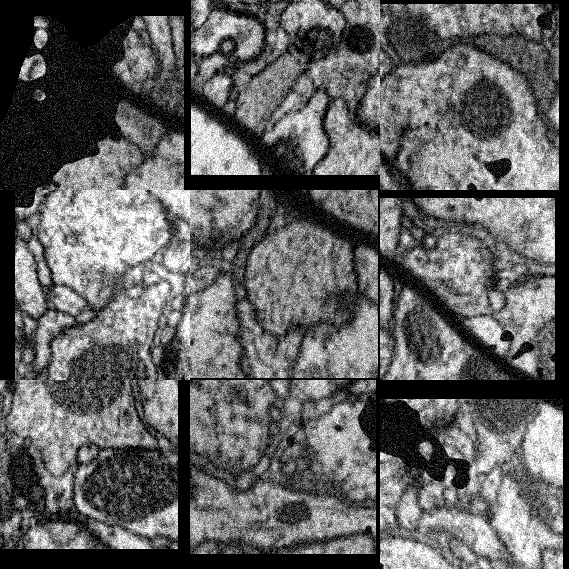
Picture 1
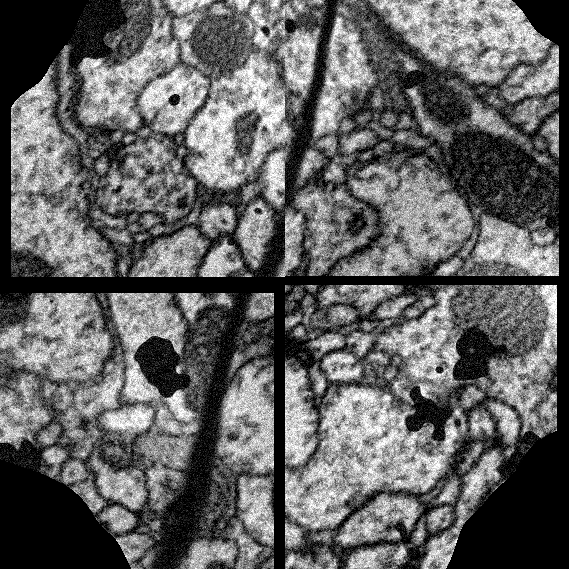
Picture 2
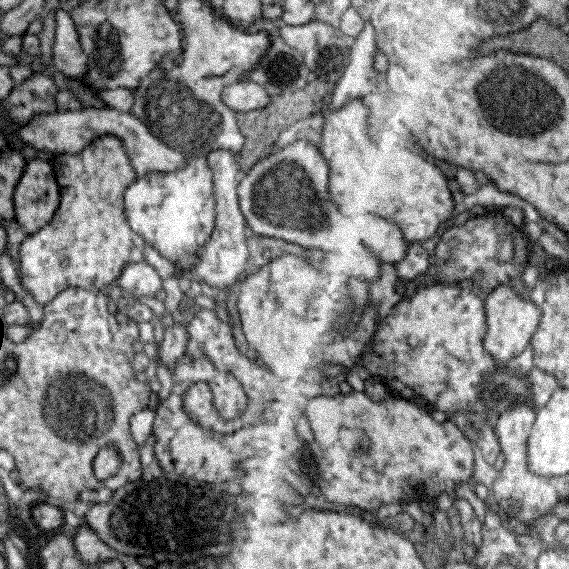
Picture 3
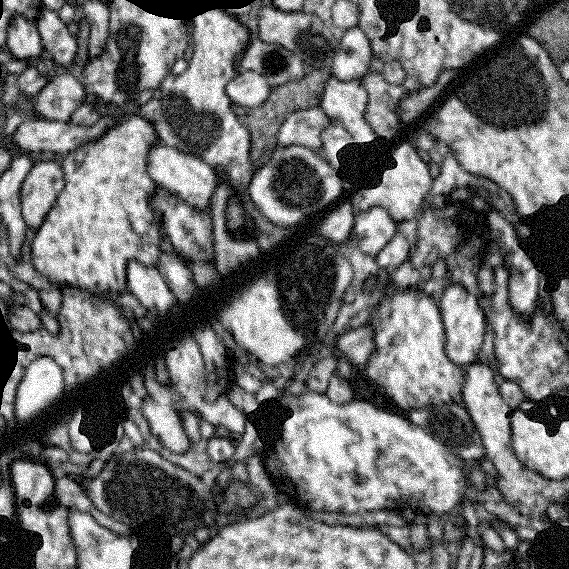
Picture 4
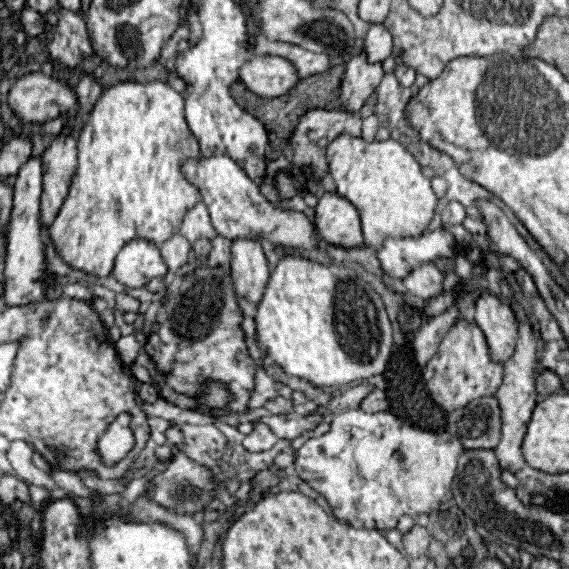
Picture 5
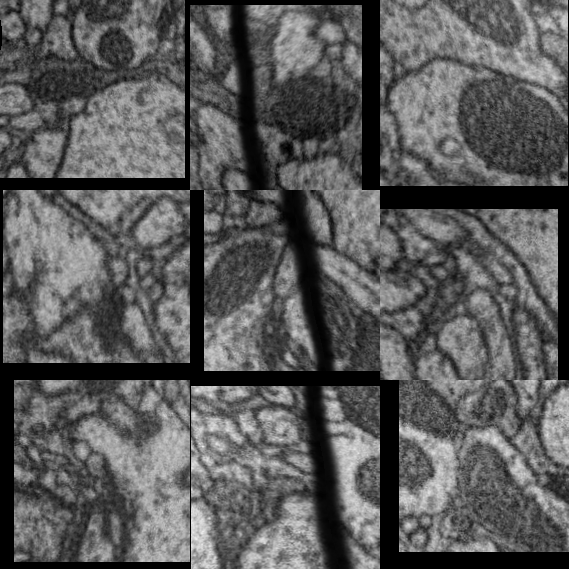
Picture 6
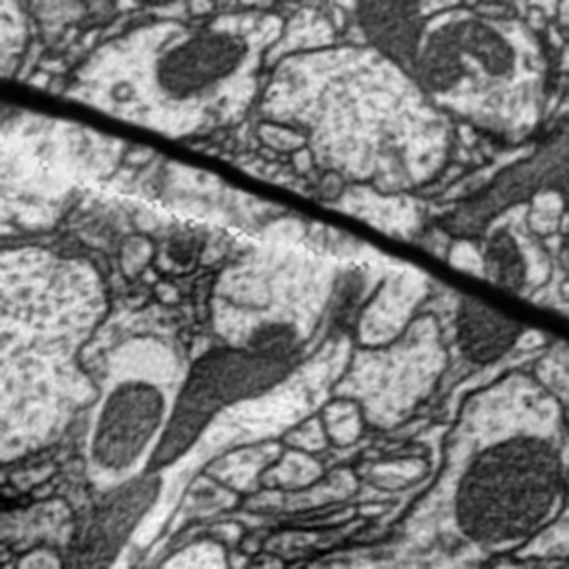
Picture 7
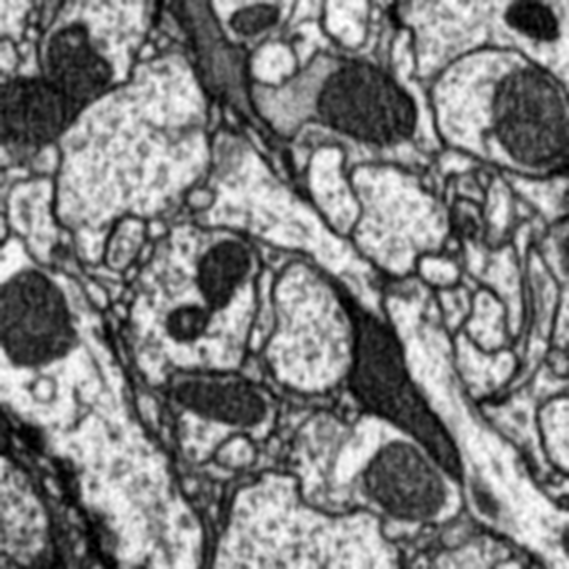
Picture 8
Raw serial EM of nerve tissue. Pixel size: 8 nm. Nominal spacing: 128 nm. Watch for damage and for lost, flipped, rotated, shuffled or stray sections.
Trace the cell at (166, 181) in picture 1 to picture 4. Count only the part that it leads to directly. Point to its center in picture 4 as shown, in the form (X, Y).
(188, 233)

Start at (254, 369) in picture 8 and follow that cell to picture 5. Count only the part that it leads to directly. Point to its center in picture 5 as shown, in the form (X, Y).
(280, 406)

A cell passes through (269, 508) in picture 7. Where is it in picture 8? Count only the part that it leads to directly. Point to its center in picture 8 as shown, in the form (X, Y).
(496, 269)

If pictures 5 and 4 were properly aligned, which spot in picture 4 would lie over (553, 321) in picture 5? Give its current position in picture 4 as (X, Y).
(513, 324)

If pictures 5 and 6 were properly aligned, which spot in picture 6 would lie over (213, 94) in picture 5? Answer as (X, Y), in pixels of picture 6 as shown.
(197, 103)

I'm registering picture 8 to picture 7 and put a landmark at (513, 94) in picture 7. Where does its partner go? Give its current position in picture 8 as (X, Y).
(129, 5)

